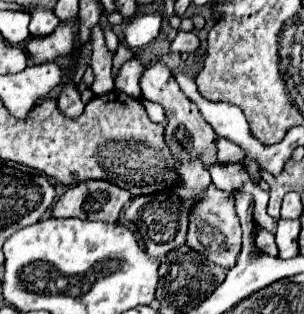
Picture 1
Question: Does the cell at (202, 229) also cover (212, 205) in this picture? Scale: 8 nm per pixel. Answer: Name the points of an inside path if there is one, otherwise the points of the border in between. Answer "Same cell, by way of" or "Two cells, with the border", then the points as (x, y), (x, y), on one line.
Same cell, by way of (197, 216)

